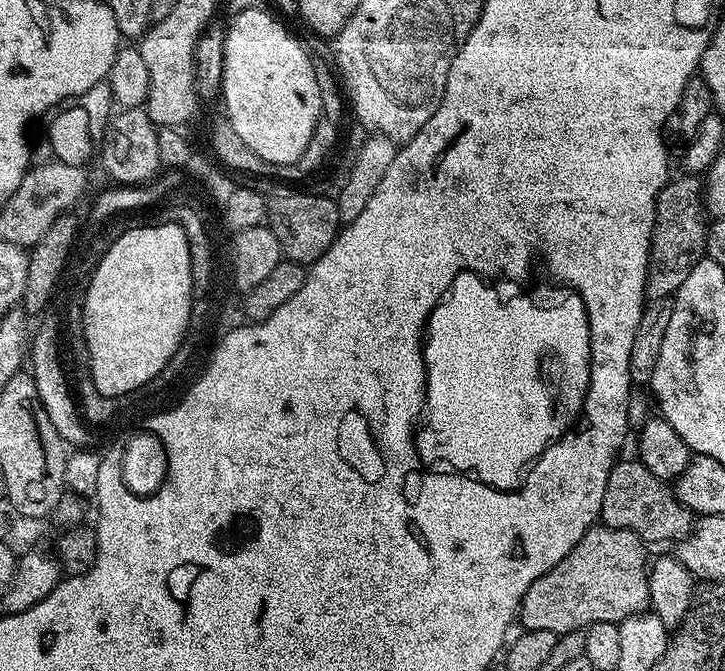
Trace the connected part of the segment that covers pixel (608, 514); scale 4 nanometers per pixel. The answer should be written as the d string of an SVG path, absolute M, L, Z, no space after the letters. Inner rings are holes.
M617 459L606 482L606 494L602 498L600 511L603 527L630 530L649 545L656 544L659 540L683 540L693 531L693 512L676 497L675 491L665 481L654 478L654 474L650 474L650 470L646 470L639 459L624 459Z

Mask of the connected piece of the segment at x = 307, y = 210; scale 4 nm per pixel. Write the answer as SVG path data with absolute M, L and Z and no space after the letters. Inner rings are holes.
M296 192L293 196L280 196L271 201L267 209L267 227L278 238L281 253L295 264L311 266L336 241L341 230L340 211L335 199L308 192Z

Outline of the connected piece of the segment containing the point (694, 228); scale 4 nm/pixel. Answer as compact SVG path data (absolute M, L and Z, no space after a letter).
M682 174L680 176L678 180L669 179L656 199L656 221L652 231L652 245L648 255L648 273L644 291L645 297L652 302L664 302L675 296L678 286L686 282L690 270L694 270L694 266L698 266L698 262L706 256L709 230L709 225L704 224L704 220L706 221L706 188L699 175Z

